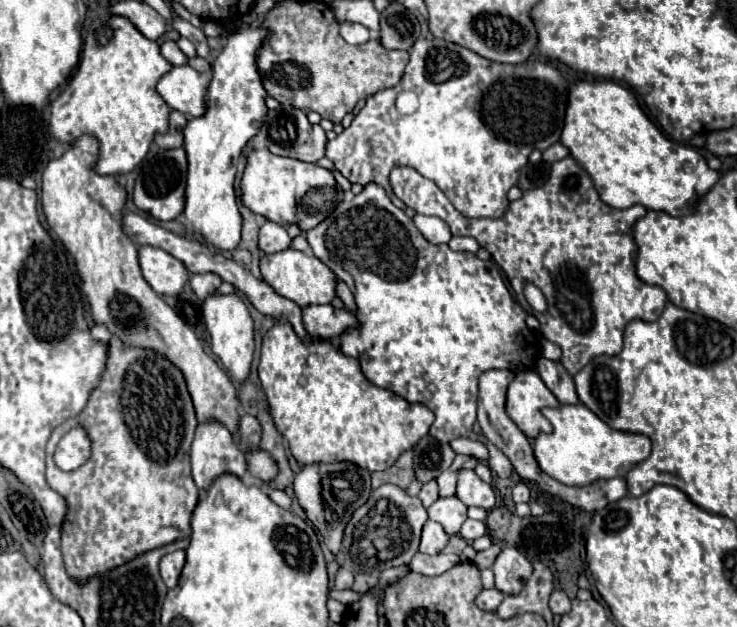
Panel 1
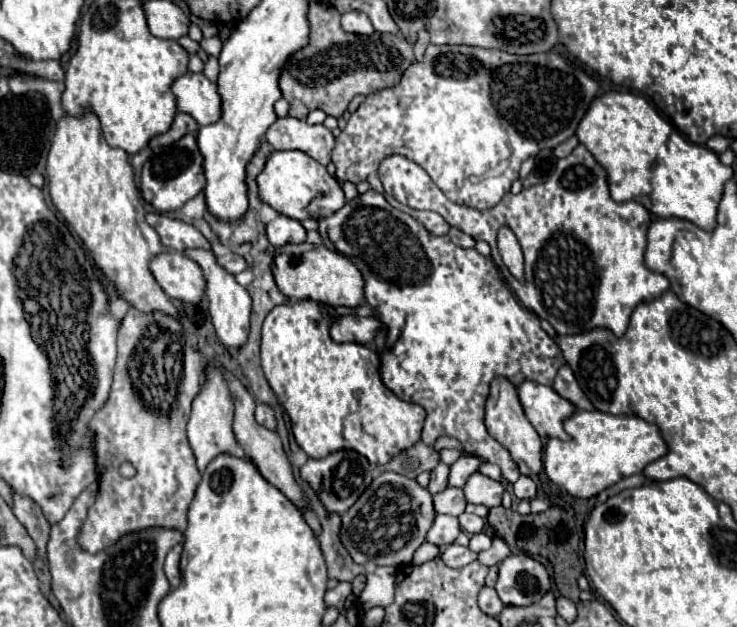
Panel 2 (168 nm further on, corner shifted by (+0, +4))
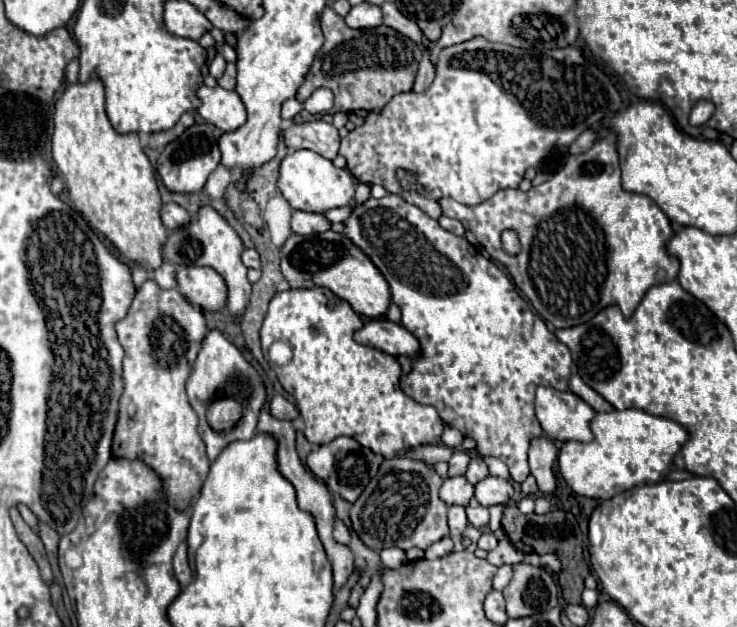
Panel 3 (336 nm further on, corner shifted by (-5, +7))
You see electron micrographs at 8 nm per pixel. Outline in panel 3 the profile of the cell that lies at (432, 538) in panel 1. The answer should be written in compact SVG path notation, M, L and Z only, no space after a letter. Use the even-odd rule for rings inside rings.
M452 505L448 507L448 525L450 525L450 535L460 535L464 533L464 529L468 527L468 519L466 519L466 511L460 505Z

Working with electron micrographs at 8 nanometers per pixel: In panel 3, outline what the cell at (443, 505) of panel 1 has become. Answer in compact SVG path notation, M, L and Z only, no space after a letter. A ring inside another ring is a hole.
M446 477L440 489L440 499L446 505L462 505L466 507L470 497L474 495L474 485L464 477Z

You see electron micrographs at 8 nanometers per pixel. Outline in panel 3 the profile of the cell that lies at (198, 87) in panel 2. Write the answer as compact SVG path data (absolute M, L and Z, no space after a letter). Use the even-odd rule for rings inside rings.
M206 87L198 89L198 97L202 101L198 113L204 121L216 125L220 131L230 133L246 123L246 109L236 91L226 91L222 87Z

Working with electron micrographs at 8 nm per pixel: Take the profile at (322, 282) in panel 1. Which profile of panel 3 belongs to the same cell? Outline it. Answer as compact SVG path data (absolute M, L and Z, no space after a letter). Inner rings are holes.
M336 231L316 233L316 235L296 235L292 233L284 243L282 251L282 275L290 283L292 289L308 289L308 287L328 287L340 299L348 301L356 313L366 319L380 319L388 313L392 303L390 285L384 275L372 265L362 249L356 249L348 237Z

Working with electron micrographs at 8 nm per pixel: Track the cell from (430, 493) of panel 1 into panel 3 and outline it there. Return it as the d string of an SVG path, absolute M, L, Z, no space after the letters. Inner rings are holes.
M456 449L454 455L452 455L452 459L448 461L448 465L450 465L448 475L450 475L450 477L454 477L454 475L464 475L466 469L468 469L468 463L470 463L470 455L468 455L466 451Z

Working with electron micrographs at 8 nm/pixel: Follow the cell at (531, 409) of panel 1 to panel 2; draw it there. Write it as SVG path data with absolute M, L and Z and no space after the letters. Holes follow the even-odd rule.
M523 380L517 386L517 394L527 420L543 440L551 436L559 440L569 438L561 424L575 412L575 406L569 400L561 398L551 386L535 384L533 380Z

